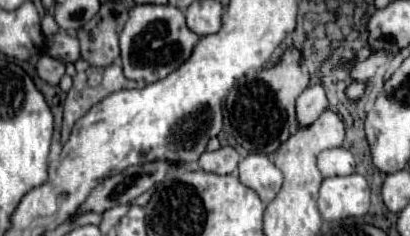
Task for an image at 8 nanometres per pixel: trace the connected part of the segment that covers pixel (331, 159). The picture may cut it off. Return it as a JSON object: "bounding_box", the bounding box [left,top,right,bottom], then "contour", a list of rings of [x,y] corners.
{"bounding_box":[318,148,354,178],"contour":[[[330,148],[320,152],[318,156],[318,168],[324,178],[346,176],[348,172],[354,172],[354,166],[354,156],[346,148]]]}

